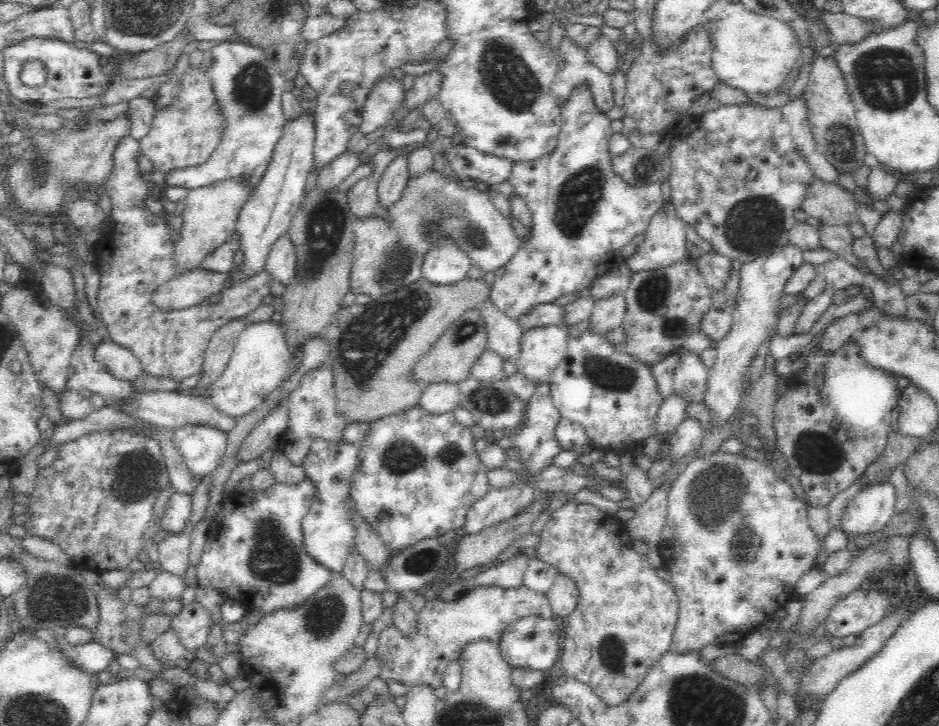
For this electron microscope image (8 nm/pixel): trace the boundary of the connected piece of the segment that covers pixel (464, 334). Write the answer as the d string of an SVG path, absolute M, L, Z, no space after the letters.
M468 309L458 320L454 320L444 334L436 340L436 344L432 346L430 352L425 354L414 364L412 380L422 386L431 383L451 383L457 384L460 380L464 380L470 375L472 366L480 357L484 350L488 349L488 340L484 321L480 317L478 311Z

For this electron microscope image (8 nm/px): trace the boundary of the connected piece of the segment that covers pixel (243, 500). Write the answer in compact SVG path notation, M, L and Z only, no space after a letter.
M308 475L295 483L278 481L262 490L250 489L243 493L234 490L227 494L223 500L224 508L216 518L212 518L208 538L196 566L197 584L186 586L182 591L183 604L194 602L198 588L212 587L224 598L243 604L248 610L258 610L260 614L300 607L329 581L332 574L303 551L301 522L317 495L318 485Z

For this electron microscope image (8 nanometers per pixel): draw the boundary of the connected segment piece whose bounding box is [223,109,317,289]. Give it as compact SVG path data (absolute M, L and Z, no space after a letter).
M311 109L303 110L300 116L292 120L286 120L261 182L252 189L242 208L239 208L235 232L239 236L239 248L244 253L244 260L240 266L234 266L227 272L224 289L266 271L271 244L289 230L304 198L306 178L313 161L316 129L315 112Z

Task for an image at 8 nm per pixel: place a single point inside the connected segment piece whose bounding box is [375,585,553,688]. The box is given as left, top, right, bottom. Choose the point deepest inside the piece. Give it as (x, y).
(442, 628)

